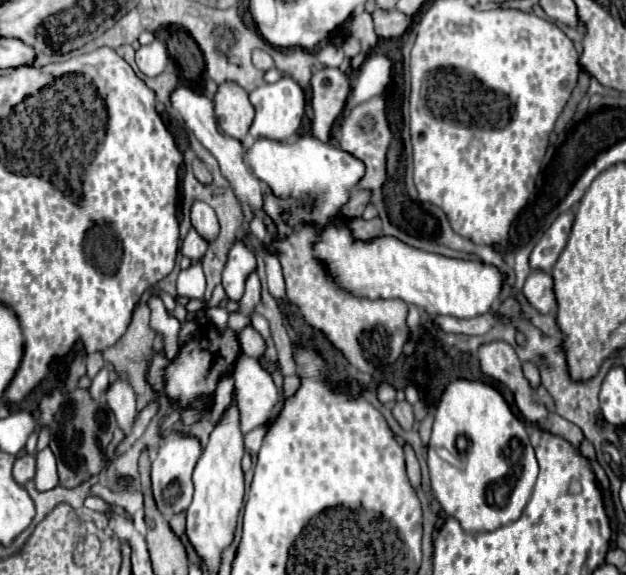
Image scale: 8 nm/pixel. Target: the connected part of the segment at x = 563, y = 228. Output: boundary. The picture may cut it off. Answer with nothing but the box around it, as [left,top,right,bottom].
[530,209,574,271]

